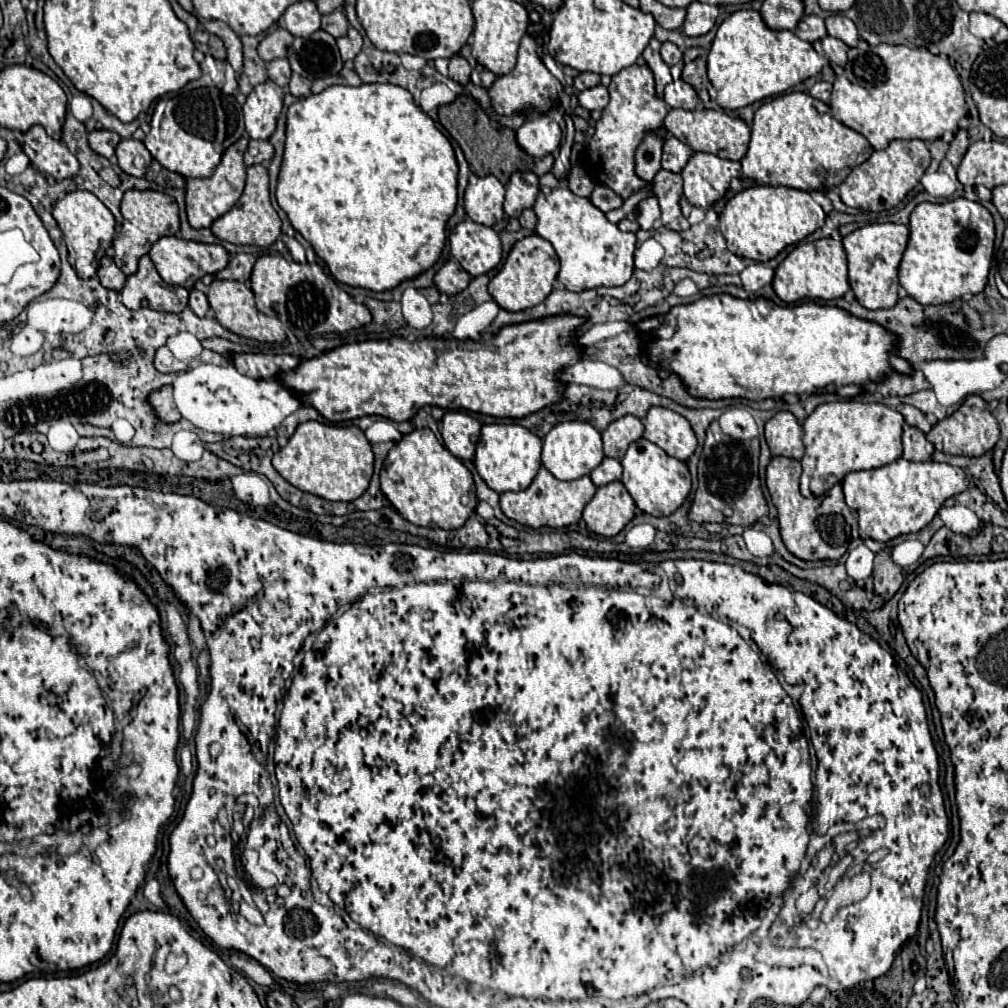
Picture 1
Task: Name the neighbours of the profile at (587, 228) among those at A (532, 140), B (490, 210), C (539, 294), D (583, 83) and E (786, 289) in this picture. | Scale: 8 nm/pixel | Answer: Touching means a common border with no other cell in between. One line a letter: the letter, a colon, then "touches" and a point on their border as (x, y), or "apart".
A: apart
B: apart
C: touches (555, 252)
D: apart
E: apart

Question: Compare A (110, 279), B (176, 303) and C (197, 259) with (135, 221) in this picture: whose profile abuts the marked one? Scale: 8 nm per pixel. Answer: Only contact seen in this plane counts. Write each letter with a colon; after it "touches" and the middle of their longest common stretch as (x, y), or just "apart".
A: touches (119, 267)
B: touches (137, 265)
C: touches (159, 238)

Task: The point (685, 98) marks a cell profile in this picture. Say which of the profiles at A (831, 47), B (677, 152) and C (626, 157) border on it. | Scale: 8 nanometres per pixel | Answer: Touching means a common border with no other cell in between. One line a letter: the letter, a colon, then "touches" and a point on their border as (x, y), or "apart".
A: apart
B: apart
C: touches (665, 102)

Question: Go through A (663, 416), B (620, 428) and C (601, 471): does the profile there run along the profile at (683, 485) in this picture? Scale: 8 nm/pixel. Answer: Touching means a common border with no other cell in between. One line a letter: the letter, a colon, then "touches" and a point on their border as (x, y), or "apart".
A: touches (663, 450)
B: touches (628, 446)
C: touches (622, 469)

